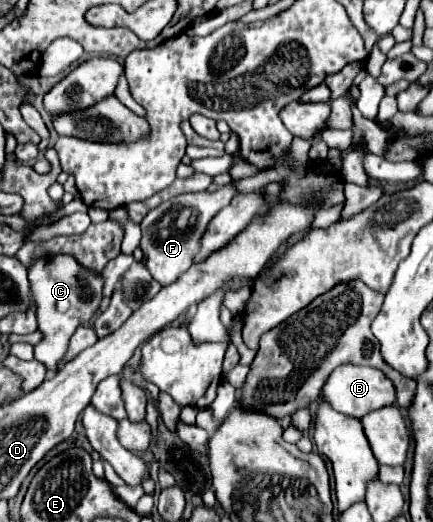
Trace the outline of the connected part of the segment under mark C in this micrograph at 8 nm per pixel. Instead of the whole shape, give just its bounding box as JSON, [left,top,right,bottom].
[28,255,102,369]

